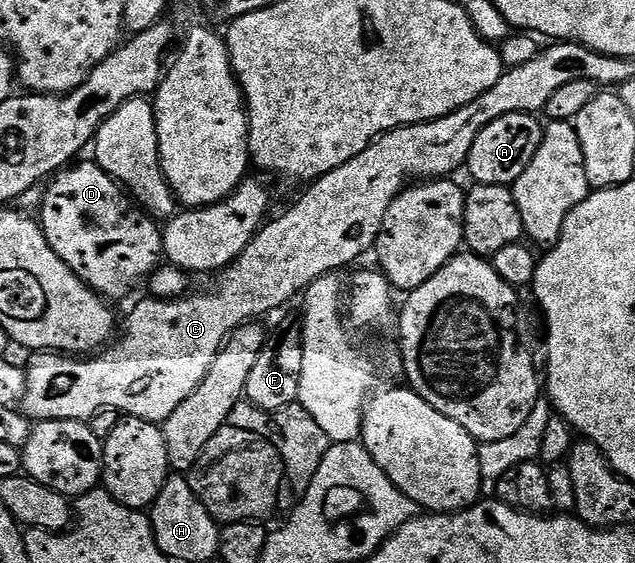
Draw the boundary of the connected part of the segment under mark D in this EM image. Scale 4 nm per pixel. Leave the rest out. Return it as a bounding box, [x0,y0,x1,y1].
[38,160,164,297]

